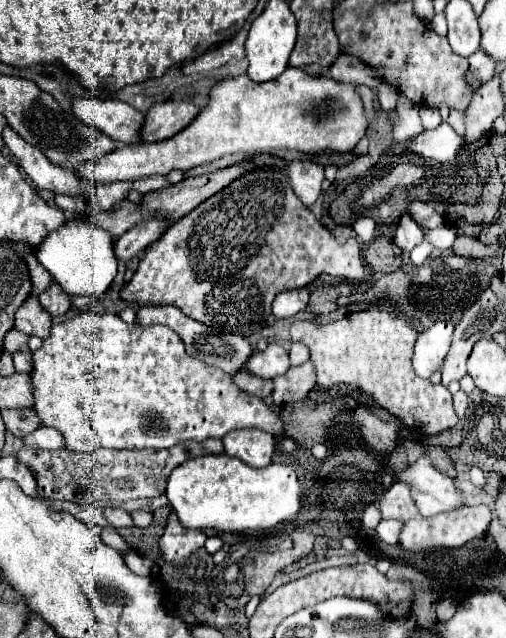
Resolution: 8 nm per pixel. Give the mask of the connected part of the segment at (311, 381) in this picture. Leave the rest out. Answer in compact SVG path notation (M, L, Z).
M304 362L300 366L292 366L286 374L278 376L276 380L274 400L276 406L282 406L296 400L304 400L308 392L316 386L316 372L312 362Z

